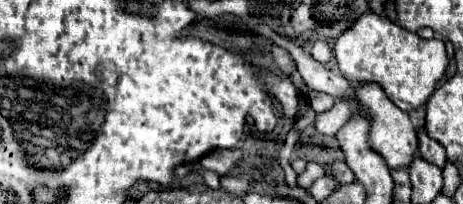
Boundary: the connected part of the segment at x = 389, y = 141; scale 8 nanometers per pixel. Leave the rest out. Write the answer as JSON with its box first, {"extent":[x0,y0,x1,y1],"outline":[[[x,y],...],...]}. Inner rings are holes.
{"extent":[316,84,418,168],"outline":[[[350,84],[352,98],[340,98],[328,112],[322,112],[316,116],[316,130],[326,136],[334,136],[336,130],[340,130],[350,118],[364,118],[370,124],[368,132],[368,144],[374,148],[390,168],[400,168],[412,162],[414,154],[418,152],[418,138],[416,130],[410,122],[410,116],[396,108],[392,100],[386,98],[386,92],[378,84]]]}

